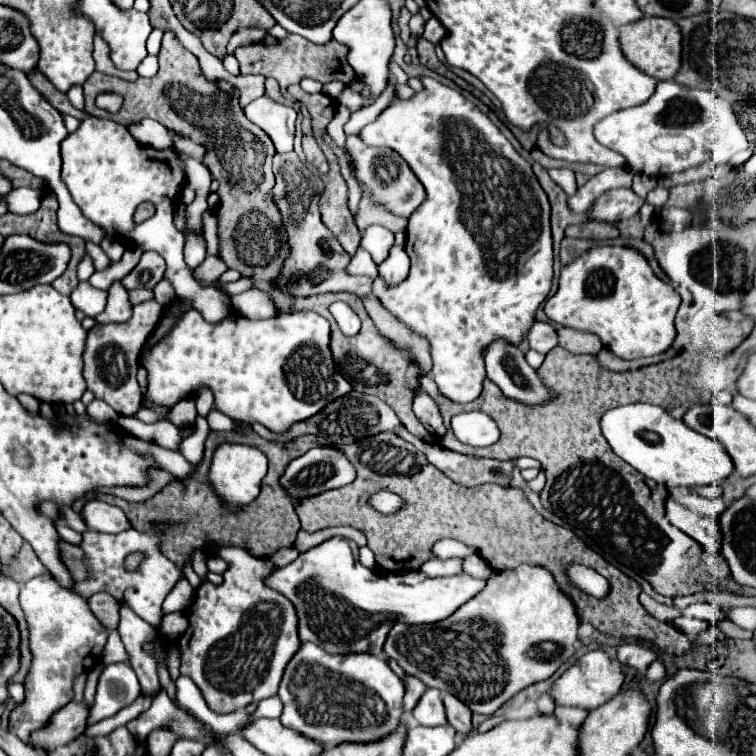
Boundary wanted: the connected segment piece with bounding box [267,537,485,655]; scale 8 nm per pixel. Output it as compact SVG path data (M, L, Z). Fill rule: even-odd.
M333 537L301 553L293 563L285 567L275 567L273 573L267 577L267 587L285 595L297 609L301 641L313 641L329 653L361 653L363 651L363 653L381 655L387 633L397 621L407 625L443 621L485 587L485 579L477 579L467 573L459 573L451 577L427 577L423 571L407 571L407 573L387 573L385 577L381 577L357 561L359 561L357 553L349 545L349 541L343 537Z

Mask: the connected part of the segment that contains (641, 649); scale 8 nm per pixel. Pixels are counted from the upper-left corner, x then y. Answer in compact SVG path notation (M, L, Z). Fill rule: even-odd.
M625 643L625 645L619 645L617 653L619 653L619 661L623 665L635 667L639 671L645 671L659 655L653 647L649 647L645 643Z

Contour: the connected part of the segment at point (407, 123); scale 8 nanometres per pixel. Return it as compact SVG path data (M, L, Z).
M423 77L421 81L425 85L421 93L407 101L395 99L359 133L367 145L389 145L401 153L427 193L417 213L411 213L407 225L405 251L411 259L407 279L391 287L377 275L373 293L397 319L429 339L433 357L431 373L439 393L455 403L469 403L481 395L487 377L483 363L487 347L497 339L517 347L535 323L535 311L551 291L551 207L531 165L513 149L489 117L455 89L441 85L431 77Z

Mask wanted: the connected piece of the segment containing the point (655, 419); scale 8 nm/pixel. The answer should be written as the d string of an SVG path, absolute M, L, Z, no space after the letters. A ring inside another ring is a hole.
M629 403L609 409L601 417L601 431L615 455L669 489L721 483L733 471L731 457L717 441L699 435L681 419L673 419L667 411L651 403Z

